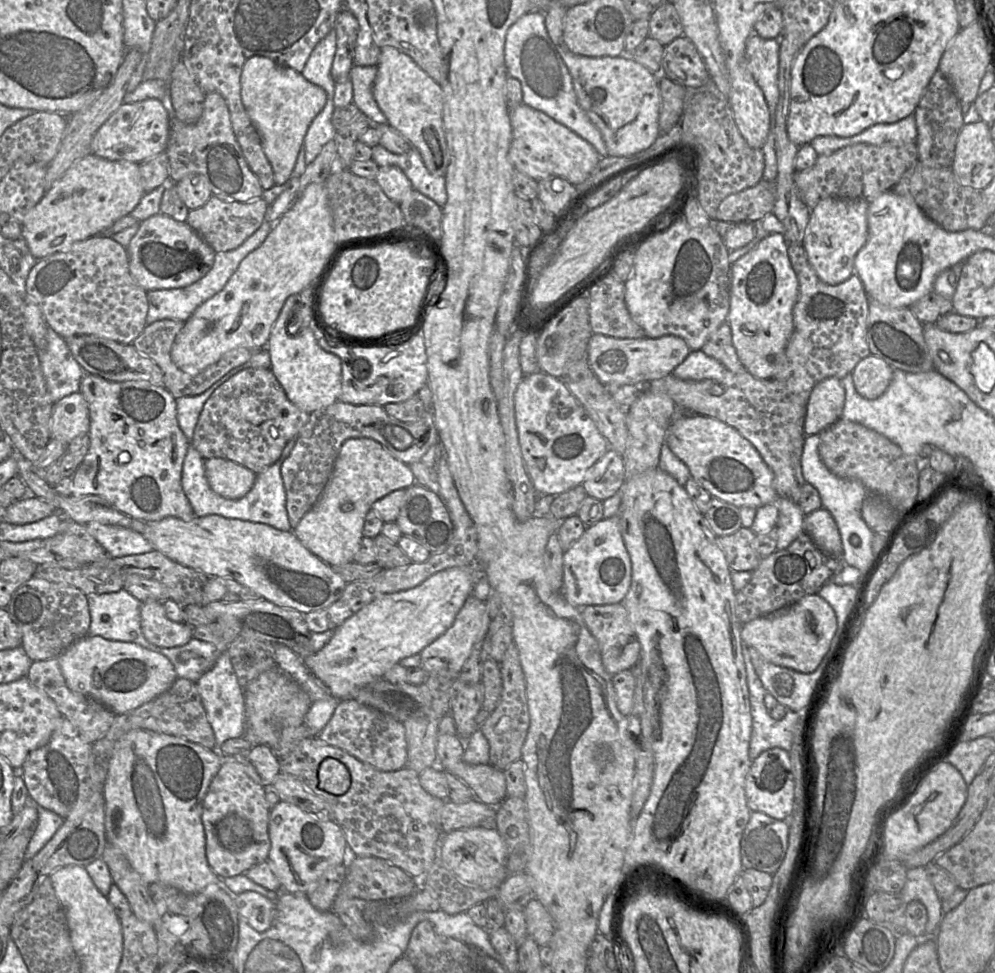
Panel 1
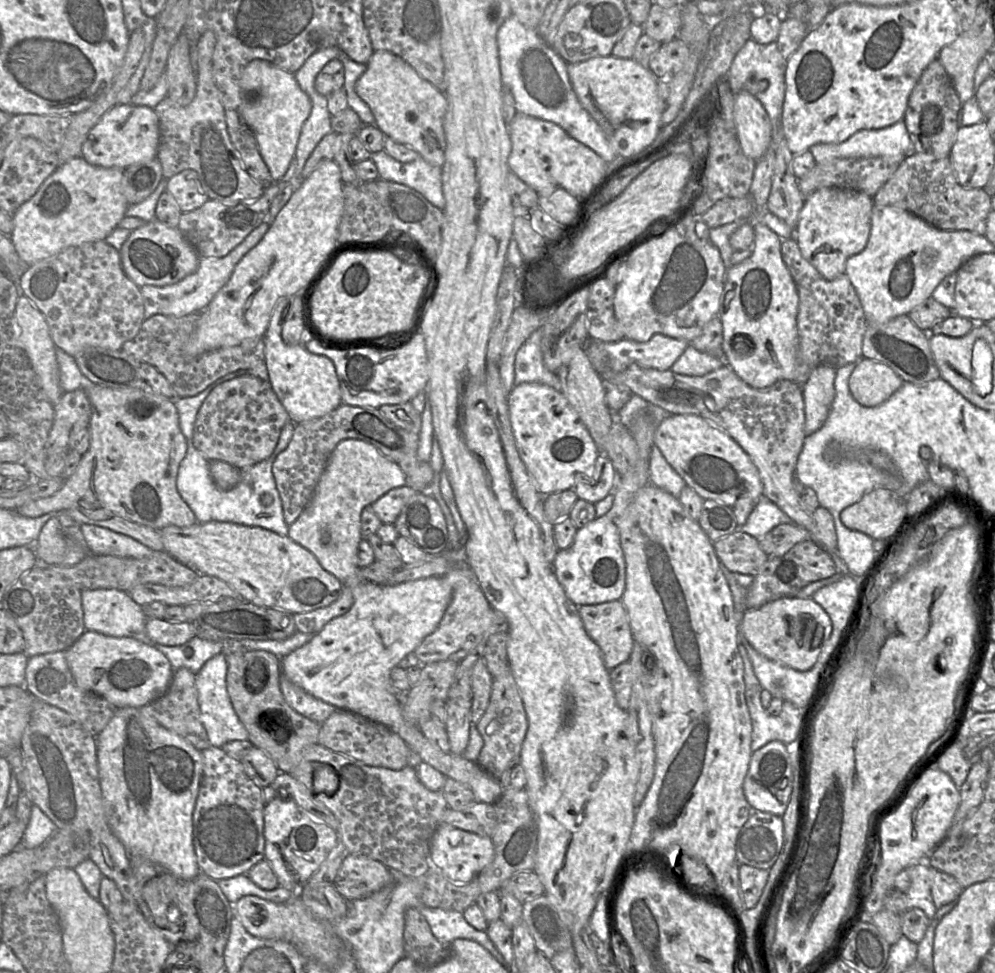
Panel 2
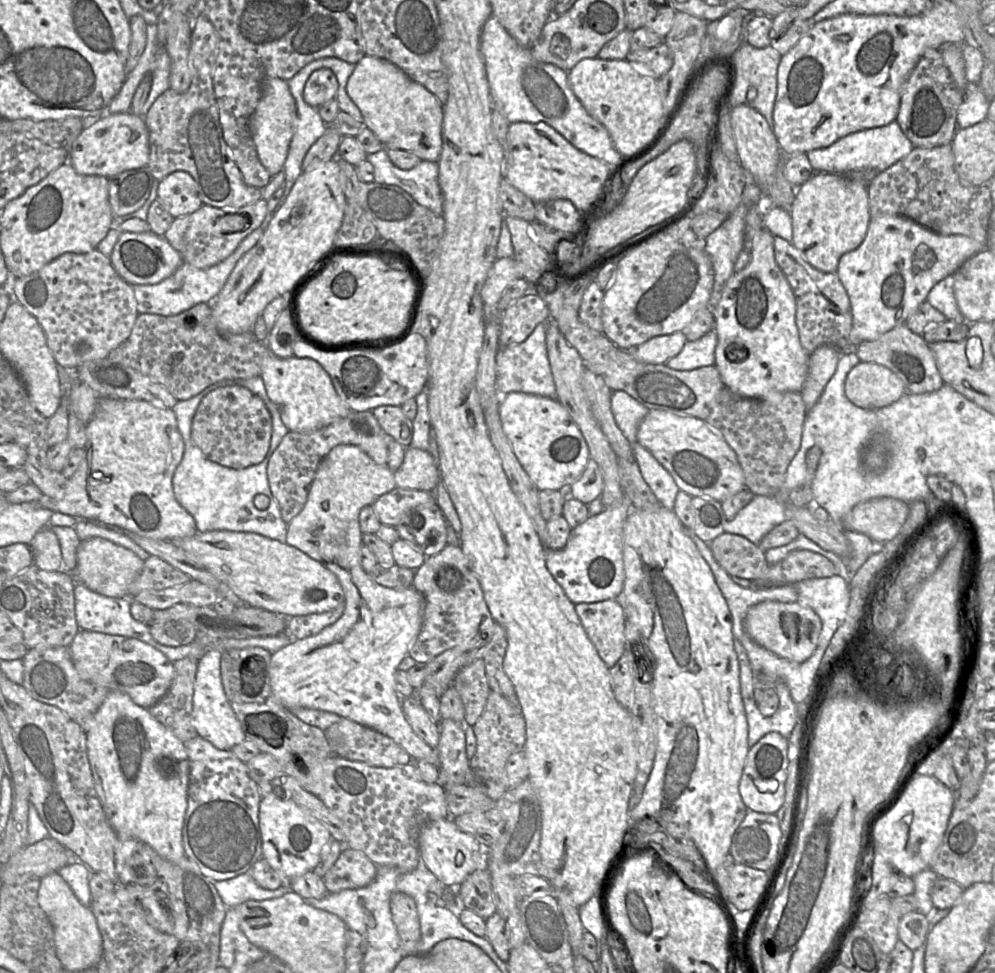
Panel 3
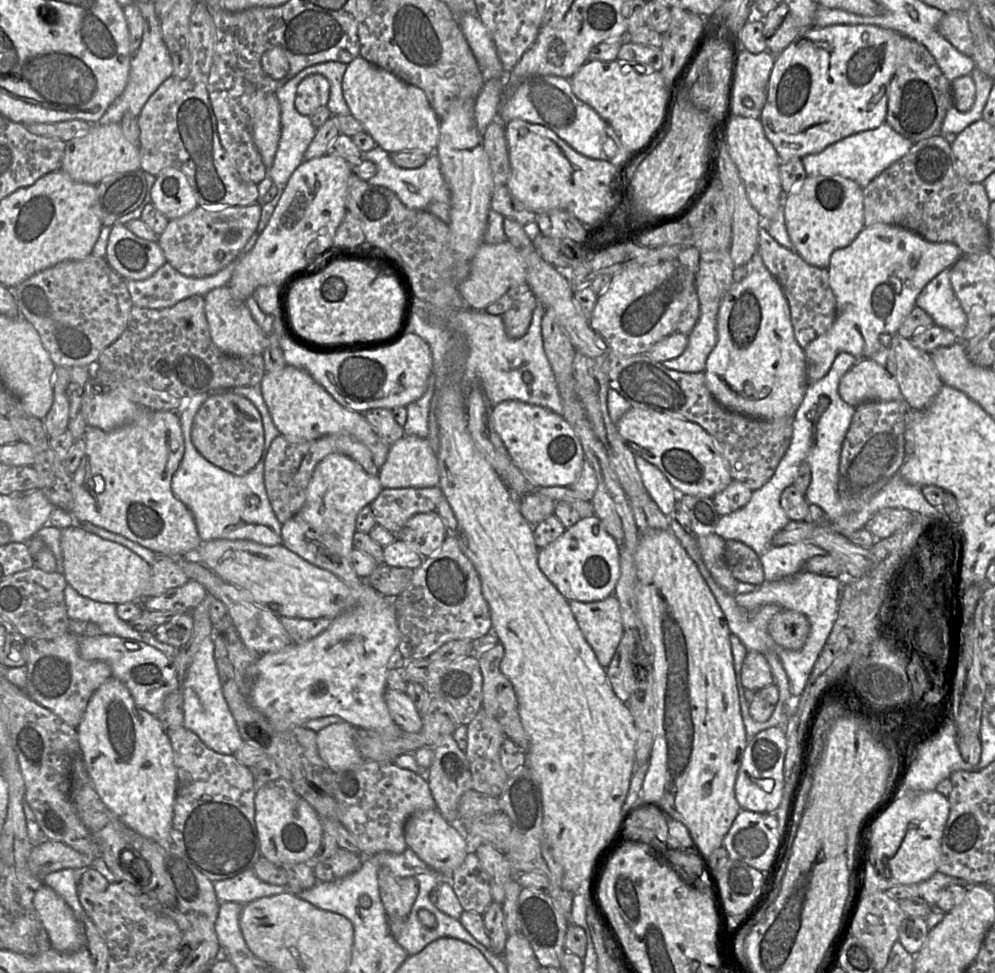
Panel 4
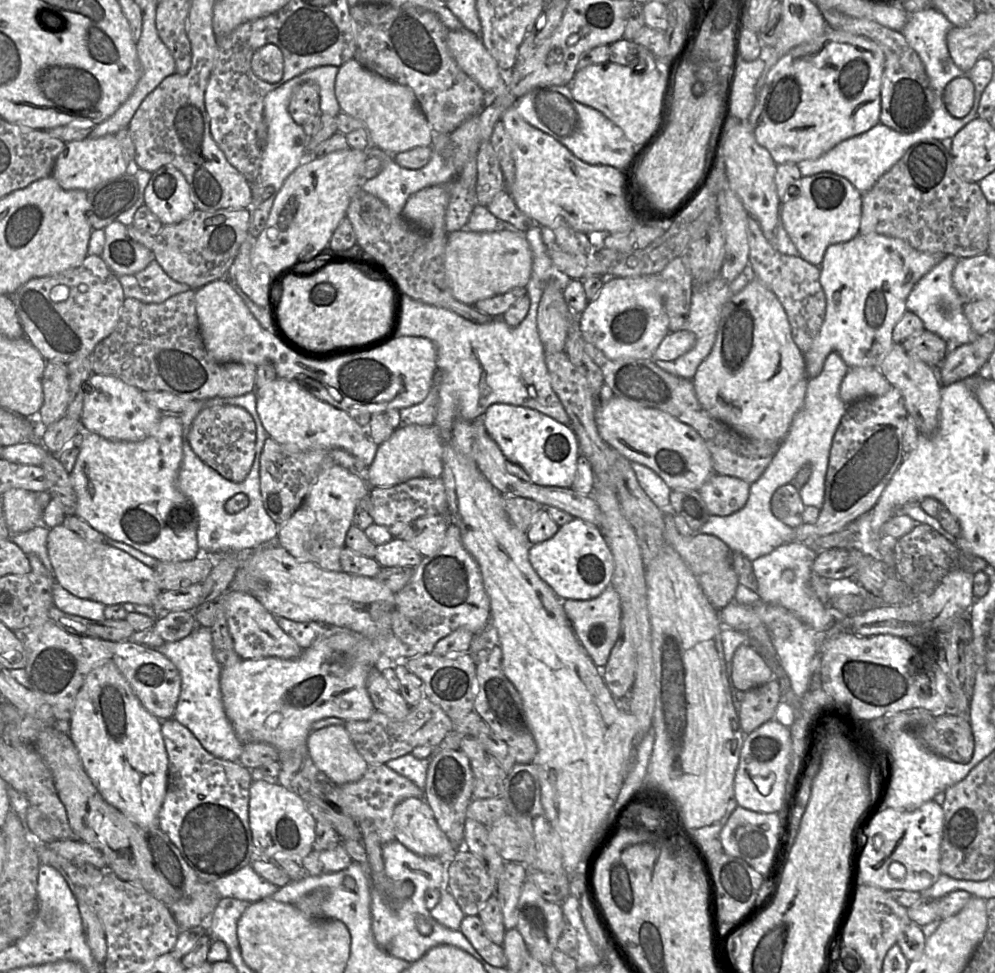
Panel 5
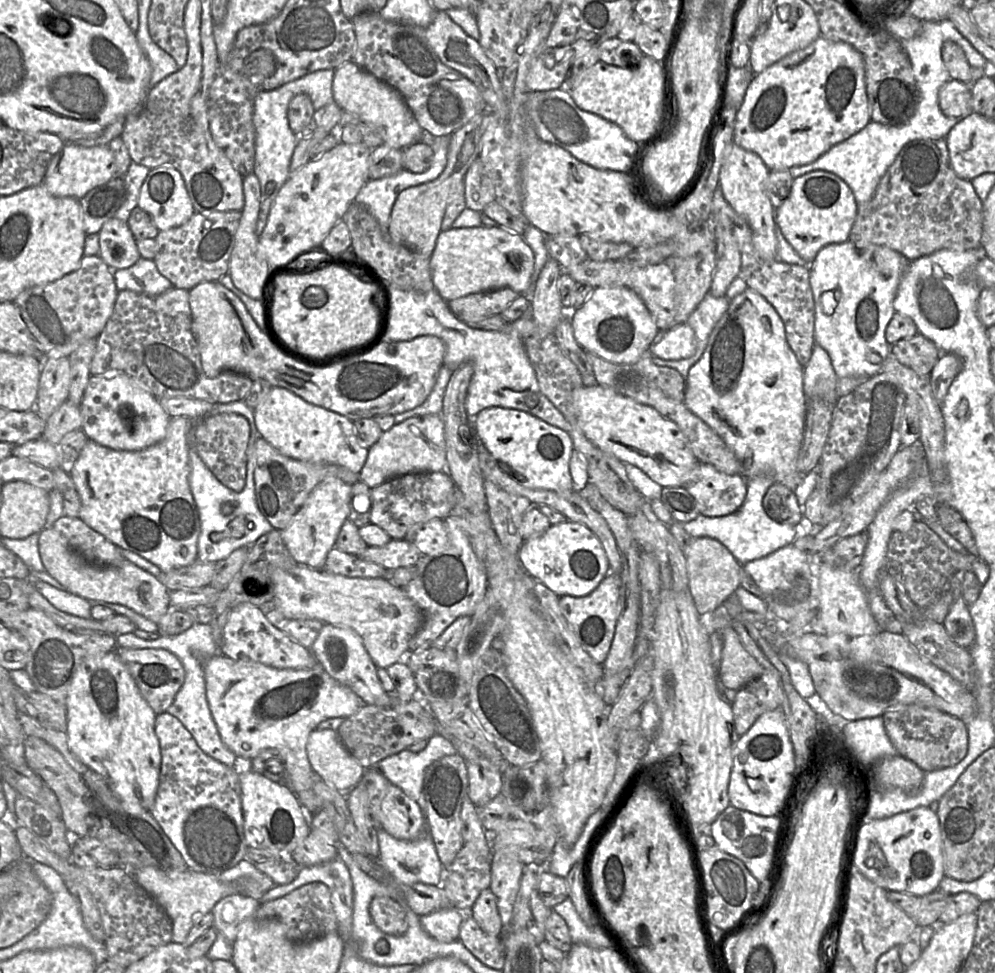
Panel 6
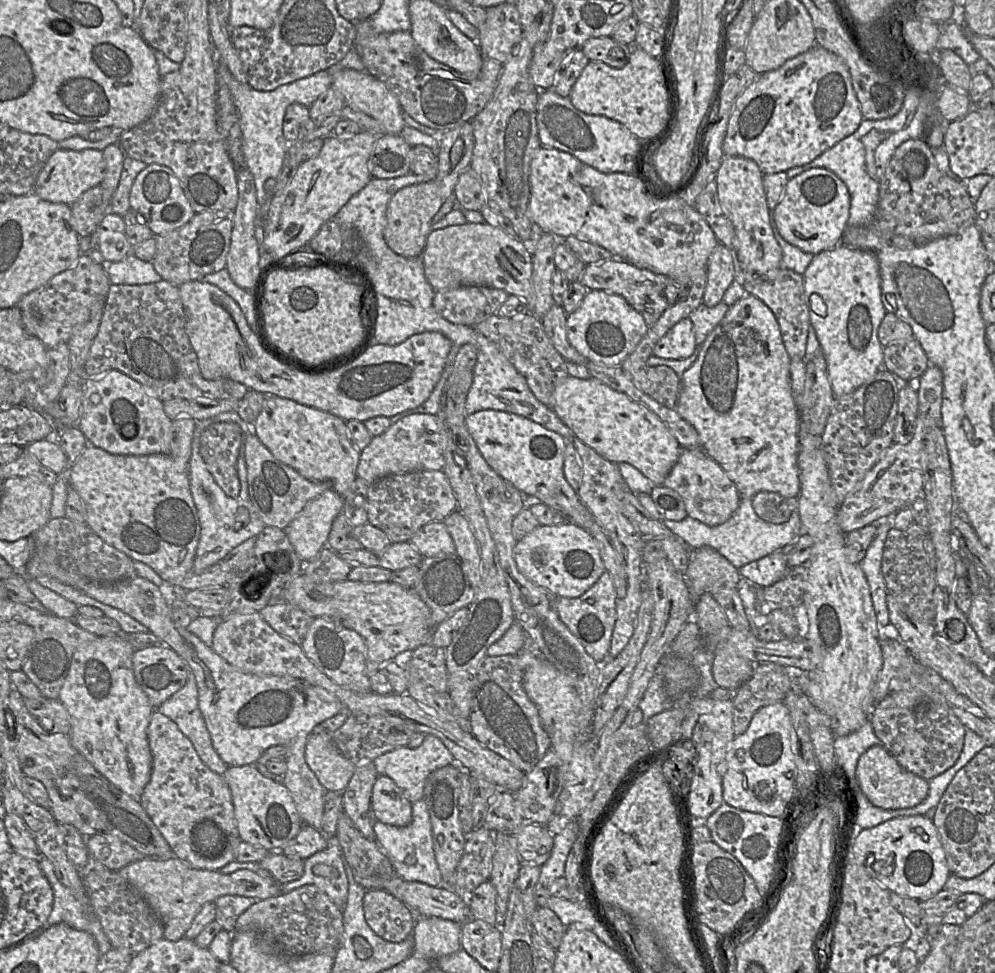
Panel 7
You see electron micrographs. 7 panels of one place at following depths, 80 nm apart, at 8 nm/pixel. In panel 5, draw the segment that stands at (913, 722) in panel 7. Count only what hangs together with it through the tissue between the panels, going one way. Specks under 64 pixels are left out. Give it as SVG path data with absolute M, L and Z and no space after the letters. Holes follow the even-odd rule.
M931 711L926 713L931 717L929 721L914 725L906 731L915 736L933 753L953 762L968 763L974 751L974 737L967 716L961 713L933 713Z

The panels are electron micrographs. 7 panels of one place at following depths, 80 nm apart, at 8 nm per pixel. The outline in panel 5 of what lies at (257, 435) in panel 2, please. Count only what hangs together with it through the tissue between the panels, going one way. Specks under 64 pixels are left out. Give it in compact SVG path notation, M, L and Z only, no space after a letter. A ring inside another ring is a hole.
M219 405L202 409L194 419L189 443L194 453L225 479L244 481L255 458L256 425L253 417L243 408Z

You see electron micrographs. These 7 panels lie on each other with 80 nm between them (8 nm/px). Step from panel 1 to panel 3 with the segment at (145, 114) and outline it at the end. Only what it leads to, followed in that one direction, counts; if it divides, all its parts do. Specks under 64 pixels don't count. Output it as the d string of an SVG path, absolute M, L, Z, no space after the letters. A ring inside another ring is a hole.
M131 112L108 114L90 121L78 135L68 151L68 162L81 175L111 178L117 174L146 166L149 161L149 132L144 118Z

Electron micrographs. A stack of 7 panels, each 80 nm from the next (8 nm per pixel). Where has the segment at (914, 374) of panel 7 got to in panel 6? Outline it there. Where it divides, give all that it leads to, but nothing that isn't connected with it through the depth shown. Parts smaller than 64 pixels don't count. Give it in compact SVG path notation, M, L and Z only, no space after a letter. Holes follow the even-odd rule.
M917 334L891 345L890 354L918 375L929 376L942 353L931 340Z

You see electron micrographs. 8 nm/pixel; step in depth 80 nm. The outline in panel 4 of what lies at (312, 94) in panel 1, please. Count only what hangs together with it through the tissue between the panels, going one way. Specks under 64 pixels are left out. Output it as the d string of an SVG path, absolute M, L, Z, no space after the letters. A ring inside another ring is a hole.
M275 93L258 102L253 126L253 143L266 169L273 165L281 134L280 105Z

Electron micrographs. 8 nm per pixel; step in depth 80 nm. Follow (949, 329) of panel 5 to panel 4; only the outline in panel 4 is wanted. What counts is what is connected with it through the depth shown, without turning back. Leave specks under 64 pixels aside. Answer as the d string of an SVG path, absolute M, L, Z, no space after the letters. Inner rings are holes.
M944 269L931 279L917 296L915 306L927 312L935 325L949 329L961 341L967 318L952 289L950 271Z

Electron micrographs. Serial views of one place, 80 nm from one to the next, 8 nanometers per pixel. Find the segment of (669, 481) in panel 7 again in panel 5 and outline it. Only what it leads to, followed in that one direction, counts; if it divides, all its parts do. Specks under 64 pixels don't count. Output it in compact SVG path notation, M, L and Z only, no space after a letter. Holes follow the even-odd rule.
M714 473L698 492L711 515L728 516L745 506L750 484L736 477Z

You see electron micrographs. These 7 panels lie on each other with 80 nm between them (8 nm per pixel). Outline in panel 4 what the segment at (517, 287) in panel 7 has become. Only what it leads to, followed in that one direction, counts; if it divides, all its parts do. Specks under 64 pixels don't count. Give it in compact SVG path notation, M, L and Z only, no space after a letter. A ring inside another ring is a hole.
M509 240L498 244L483 242L472 258L468 276L458 284L457 289L469 307L485 310L511 286L524 282L526 282L526 262Z

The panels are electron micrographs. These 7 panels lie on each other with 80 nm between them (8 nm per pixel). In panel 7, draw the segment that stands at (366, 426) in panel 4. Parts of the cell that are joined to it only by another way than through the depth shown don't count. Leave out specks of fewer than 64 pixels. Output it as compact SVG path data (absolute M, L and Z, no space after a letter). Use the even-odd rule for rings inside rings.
M266 395L253 431L275 458L310 480L330 481L343 498L357 477L360 451L353 445L346 421L287 398Z

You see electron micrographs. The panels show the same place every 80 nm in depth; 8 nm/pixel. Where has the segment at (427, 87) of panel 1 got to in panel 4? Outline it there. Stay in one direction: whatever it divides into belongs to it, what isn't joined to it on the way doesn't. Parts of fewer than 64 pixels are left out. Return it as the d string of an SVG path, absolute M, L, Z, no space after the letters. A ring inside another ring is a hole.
M358 56L347 64L342 93L351 116L362 124L376 146L389 154L420 151L430 156L436 151L440 118L422 89Z

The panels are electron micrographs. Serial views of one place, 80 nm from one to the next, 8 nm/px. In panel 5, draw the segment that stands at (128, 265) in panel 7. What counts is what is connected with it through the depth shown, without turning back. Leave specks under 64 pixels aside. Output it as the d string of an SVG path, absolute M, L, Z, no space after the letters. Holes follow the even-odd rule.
M151 261L143 270L118 277L126 298L143 303L162 303L169 297L192 290L188 285L171 279L160 265Z

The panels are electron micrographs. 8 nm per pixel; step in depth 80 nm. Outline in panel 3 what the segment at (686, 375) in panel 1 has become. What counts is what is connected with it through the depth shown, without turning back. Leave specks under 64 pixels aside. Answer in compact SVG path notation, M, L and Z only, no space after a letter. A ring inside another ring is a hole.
M716 329L695 341L687 341L682 351L665 365L679 371L690 371L715 365L715 348L718 343Z

